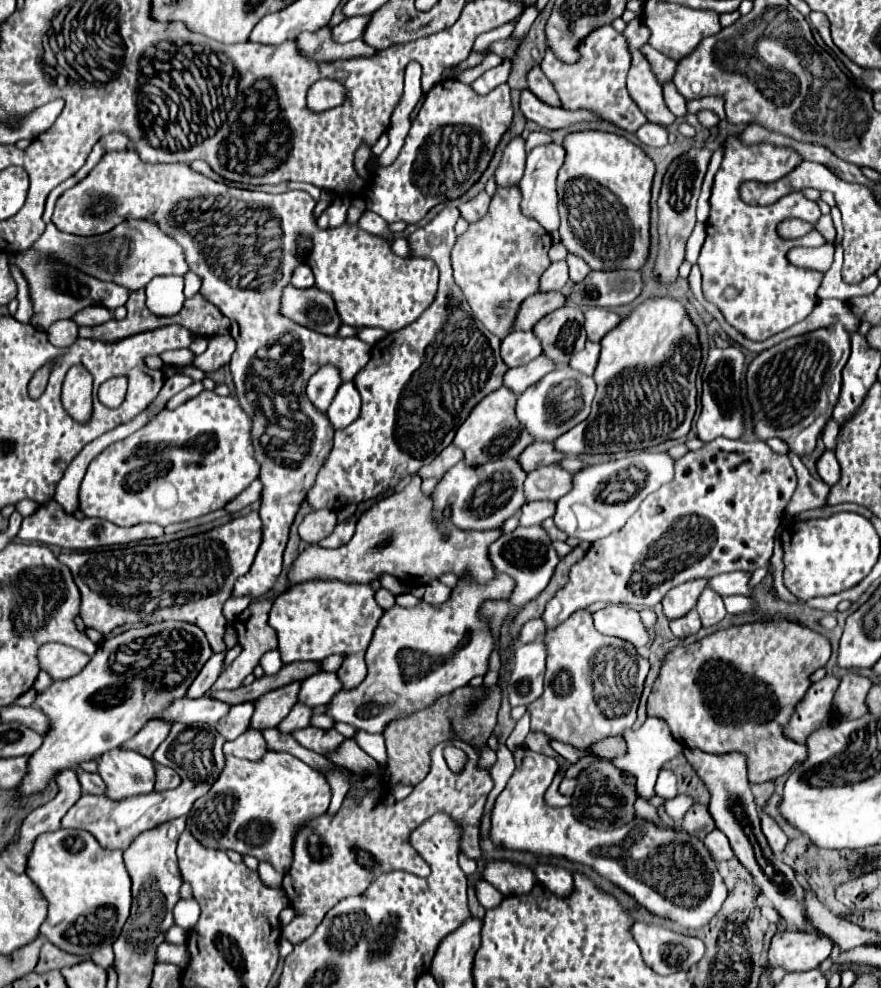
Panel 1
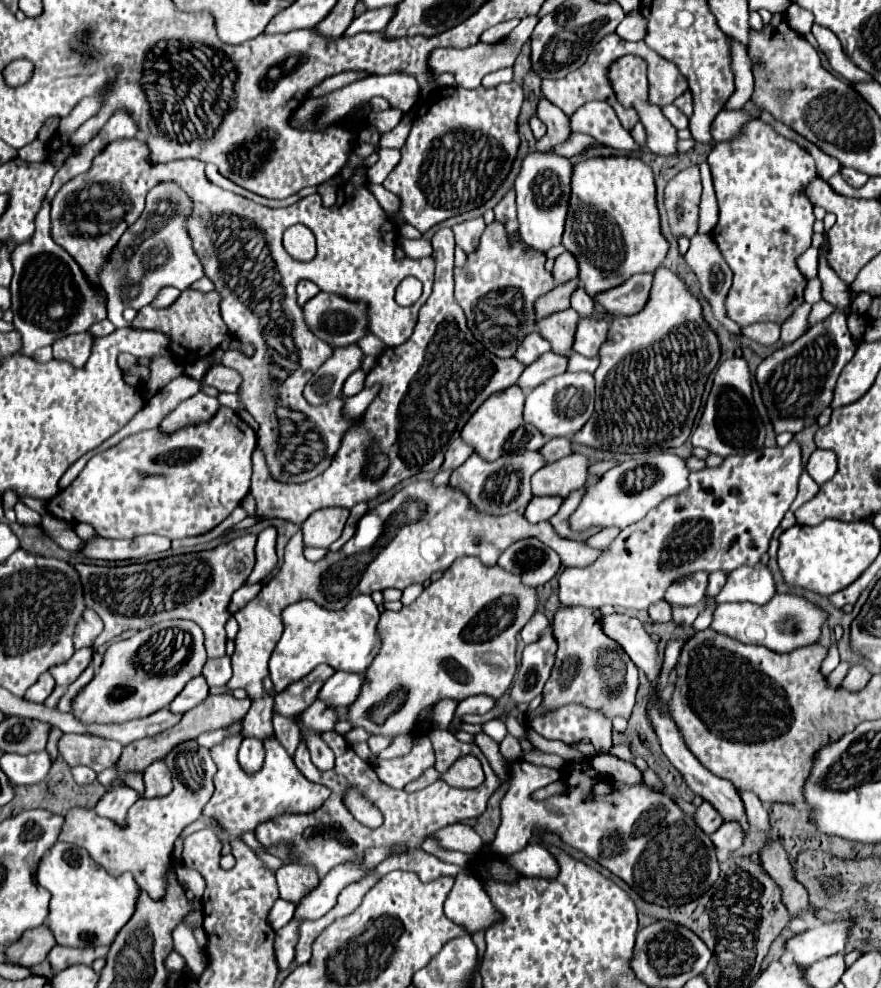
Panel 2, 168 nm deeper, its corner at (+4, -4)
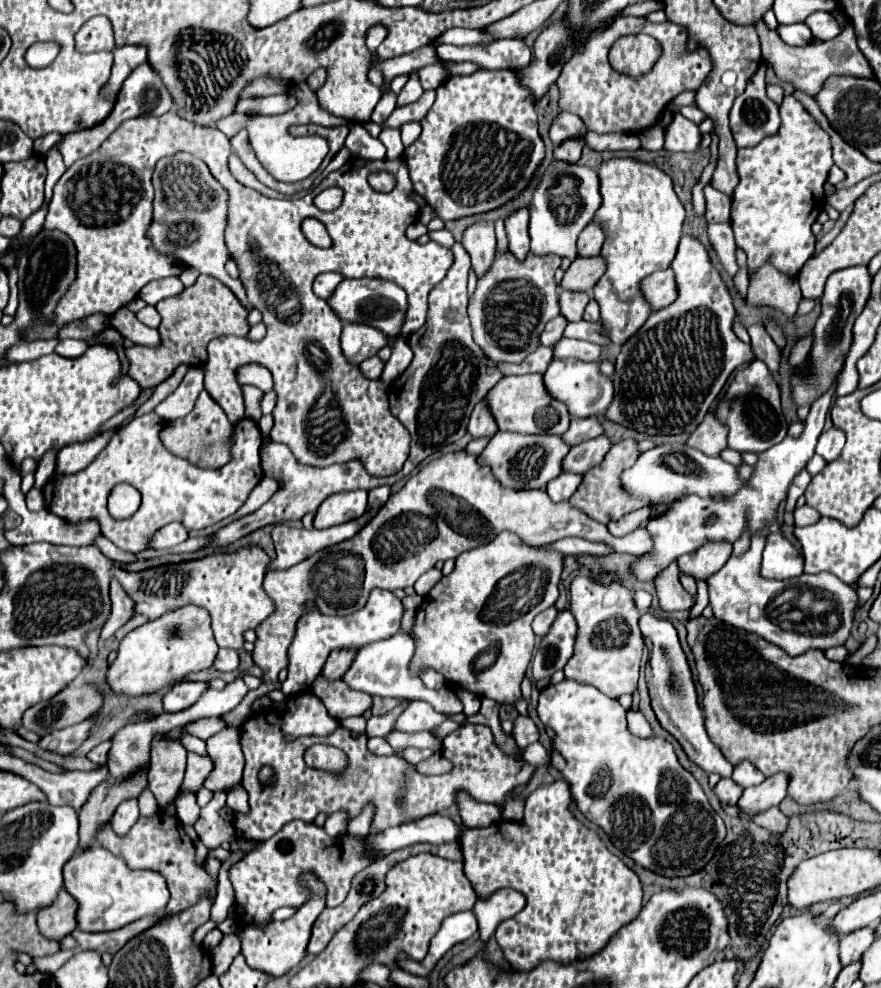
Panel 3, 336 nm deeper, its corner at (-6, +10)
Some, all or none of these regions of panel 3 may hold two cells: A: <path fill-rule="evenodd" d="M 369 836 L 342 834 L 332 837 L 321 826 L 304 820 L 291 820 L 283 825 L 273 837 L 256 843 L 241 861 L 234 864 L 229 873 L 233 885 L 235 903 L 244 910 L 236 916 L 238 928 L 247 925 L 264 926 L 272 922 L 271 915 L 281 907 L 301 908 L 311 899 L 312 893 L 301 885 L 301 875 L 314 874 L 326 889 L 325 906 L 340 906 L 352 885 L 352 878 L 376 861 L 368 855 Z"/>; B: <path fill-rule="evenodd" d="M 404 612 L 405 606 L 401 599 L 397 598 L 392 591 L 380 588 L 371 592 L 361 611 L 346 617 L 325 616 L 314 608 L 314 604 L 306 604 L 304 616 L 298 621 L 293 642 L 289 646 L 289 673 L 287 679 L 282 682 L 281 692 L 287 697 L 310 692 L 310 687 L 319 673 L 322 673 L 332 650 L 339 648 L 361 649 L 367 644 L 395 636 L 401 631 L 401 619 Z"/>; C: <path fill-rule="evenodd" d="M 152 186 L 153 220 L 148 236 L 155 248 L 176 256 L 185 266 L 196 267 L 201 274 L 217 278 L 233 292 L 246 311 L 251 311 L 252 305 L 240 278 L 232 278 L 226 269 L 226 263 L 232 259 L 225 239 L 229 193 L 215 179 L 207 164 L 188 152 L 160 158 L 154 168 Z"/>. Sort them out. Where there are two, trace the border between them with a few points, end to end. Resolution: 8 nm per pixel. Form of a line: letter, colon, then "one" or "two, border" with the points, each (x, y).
A: one
B: one
C: one

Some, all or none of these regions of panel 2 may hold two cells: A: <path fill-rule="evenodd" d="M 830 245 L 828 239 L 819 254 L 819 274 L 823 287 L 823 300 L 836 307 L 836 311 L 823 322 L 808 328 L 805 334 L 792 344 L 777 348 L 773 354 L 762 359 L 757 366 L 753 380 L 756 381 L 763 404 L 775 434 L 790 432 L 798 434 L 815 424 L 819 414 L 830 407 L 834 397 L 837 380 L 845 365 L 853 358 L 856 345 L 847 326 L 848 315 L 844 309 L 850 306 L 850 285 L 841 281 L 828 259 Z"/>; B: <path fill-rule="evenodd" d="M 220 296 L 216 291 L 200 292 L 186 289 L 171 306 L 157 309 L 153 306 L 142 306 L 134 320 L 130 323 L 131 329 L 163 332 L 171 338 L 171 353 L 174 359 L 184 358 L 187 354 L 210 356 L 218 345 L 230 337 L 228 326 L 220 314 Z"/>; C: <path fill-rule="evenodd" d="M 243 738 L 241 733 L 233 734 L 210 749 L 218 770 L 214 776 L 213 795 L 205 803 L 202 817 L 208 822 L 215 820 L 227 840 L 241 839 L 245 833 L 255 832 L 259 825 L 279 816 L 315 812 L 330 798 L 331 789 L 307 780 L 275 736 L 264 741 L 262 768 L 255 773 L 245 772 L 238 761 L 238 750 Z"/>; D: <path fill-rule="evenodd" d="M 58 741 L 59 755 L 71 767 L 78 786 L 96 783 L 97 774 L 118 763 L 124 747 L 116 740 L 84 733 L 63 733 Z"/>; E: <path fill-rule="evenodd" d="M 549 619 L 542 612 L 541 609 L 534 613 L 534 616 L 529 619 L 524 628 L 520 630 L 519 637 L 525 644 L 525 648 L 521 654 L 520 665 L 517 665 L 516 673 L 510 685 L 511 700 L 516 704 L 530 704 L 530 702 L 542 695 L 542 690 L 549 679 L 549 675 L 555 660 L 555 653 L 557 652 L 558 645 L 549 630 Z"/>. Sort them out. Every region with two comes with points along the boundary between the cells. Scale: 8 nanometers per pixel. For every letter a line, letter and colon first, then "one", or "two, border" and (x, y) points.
A: one
B: one
C: one
D: two, border (71, 769), (77, 765), (84, 765), (92, 768), (97, 773)
E: two, border (549, 630), (536, 641), (525, 645)

